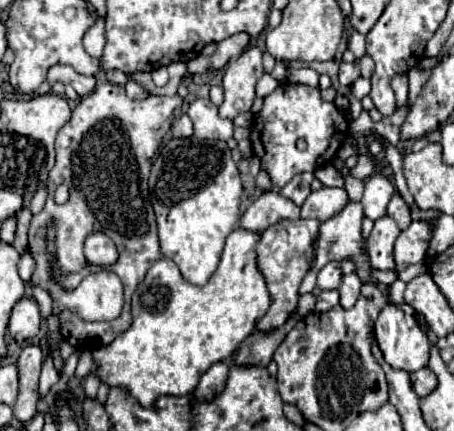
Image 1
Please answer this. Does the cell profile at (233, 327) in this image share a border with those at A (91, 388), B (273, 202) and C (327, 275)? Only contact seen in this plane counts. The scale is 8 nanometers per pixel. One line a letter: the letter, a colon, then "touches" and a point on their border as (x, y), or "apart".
A: touches (97, 375)
B: touches (248, 229)
C: apart

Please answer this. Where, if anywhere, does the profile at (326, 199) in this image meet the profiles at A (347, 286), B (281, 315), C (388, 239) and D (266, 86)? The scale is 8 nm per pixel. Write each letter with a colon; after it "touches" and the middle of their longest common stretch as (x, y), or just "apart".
A: apart
B: touches (311, 218)
C: apart
D: apart

